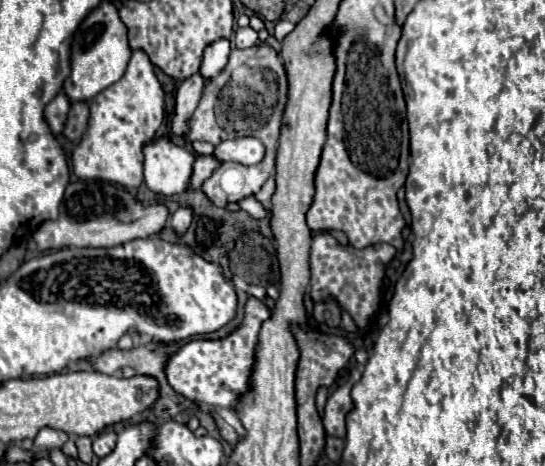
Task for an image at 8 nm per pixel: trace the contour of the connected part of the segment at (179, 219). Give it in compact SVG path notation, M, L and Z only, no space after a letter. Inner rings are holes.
M181 206L173 216L171 216L171 226L175 232L185 232L193 220L193 208L191 206Z

